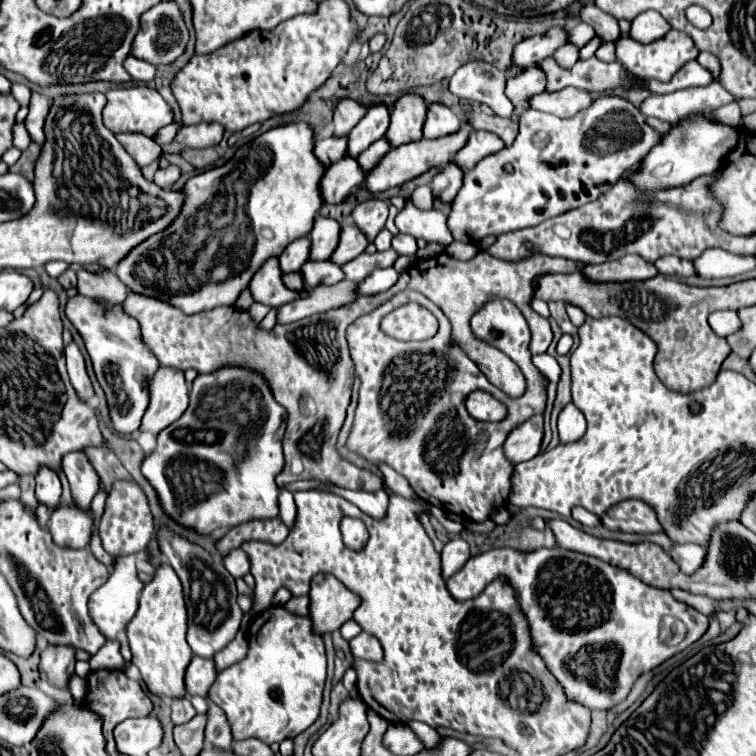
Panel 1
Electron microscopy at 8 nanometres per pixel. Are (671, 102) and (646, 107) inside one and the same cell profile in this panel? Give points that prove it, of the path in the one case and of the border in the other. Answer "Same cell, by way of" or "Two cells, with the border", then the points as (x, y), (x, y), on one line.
Same cell, by way of (663, 114)

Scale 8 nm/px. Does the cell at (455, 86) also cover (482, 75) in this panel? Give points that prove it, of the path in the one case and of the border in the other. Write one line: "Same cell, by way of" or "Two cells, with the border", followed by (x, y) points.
Same cell, by way of (468, 90)

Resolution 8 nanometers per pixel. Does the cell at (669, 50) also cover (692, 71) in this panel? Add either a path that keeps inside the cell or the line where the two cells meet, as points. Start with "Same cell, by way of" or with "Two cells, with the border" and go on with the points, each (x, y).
Two cells, with the border (640, 81), (658, 80), (667, 83), (668, 81), (670, 81), (670, 79), (672, 79), (673, 74), (676, 74), (689, 60), (696, 59)

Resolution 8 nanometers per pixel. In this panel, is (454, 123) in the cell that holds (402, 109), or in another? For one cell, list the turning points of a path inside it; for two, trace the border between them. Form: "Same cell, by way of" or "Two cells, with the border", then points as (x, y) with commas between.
Two cells, with the border (424, 126), (426, 115), (428, 112), (428, 103)

